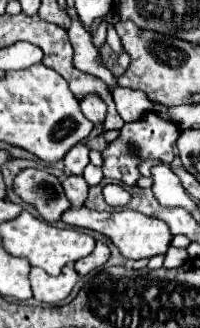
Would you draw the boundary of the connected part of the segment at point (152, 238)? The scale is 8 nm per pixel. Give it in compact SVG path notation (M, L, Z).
M70 207L66 213L62 213L62 221L72 227L84 227L84 229L92 229L92 231L106 235L126 259L142 259L142 257L166 253L166 249L172 241L172 233L164 221L160 221L156 217L152 219L144 213L130 211L130 209L104 213L104 211L94 211L88 207Z

